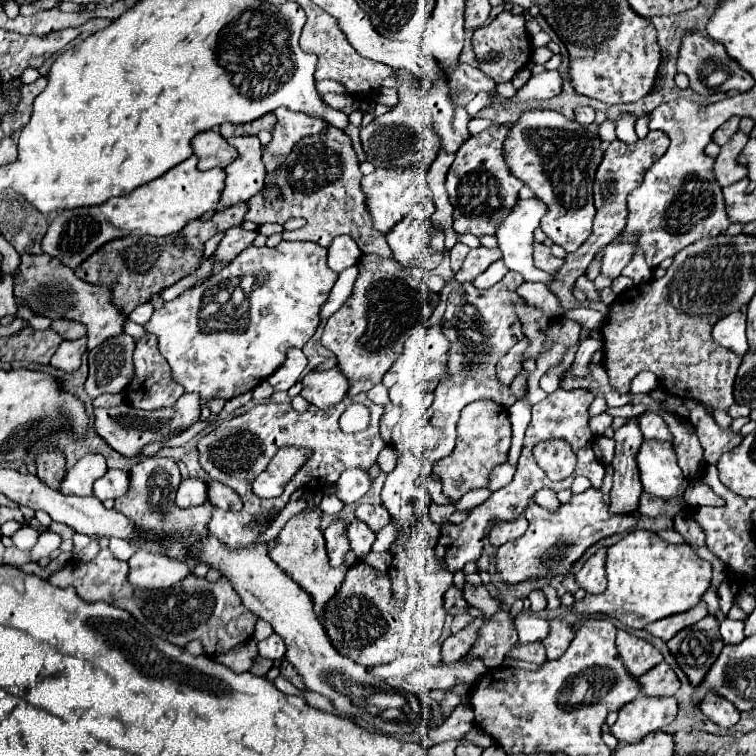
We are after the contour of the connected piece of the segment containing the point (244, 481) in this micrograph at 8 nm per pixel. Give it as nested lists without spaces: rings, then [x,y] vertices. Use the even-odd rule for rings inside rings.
[[[366,393],[356,395],[356,399],[342,399],[334,407],[328,409],[318,409],[310,405],[306,411],[294,411],[290,403],[262,403],[256,405],[254,409],[246,411],[244,415],[232,417],[222,421],[218,427],[214,427],[208,435],[204,435],[198,441],[198,453],[200,453],[200,467],[214,479],[220,481],[228,487],[232,487],[242,503],[244,509],[239,512],[223,511],[217,508],[209,522],[209,530],[218,535],[218,539],[224,539],[226,545],[230,547],[244,547],[250,541],[256,539],[256,535],[262,533],[264,527],[256,529],[246,529],[246,525],[260,513],[268,513],[270,509],[284,509],[292,491],[284,491],[278,499],[260,499],[252,493],[252,481],[254,477],[266,469],[268,461],[274,457],[276,449],[282,445],[304,445],[310,447],[314,453],[308,459],[306,467],[302,467],[302,473],[296,475],[296,489],[314,489],[314,493],[330,487],[332,483],[338,481],[338,477],[344,473],[344,469],[370,469],[376,463],[378,453],[384,449],[384,441],[378,431],[380,417],[384,413],[384,407],[374,405]],[[354,403],[362,403],[370,409],[370,425],[368,429],[360,433],[344,433],[338,425],[340,415]]]

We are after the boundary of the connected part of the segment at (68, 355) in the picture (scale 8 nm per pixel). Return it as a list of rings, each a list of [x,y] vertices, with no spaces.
[[[82,337],[78,341],[62,341],[60,347],[56,349],[56,353],[52,355],[50,365],[58,371],[72,373],[80,367],[84,353],[86,353],[86,337]]]

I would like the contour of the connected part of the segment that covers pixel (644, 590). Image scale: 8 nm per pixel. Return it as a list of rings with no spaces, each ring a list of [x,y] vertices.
[[[632,531],[624,535],[606,553],[608,587],[602,595],[586,595],[584,601],[574,603],[576,613],[600,613],[618,619],[622,625],[642,629],[658,619],[678,615],[692,609],[710,587],[712,565],[694,555],[686,545],[672,545],[652,531]]]

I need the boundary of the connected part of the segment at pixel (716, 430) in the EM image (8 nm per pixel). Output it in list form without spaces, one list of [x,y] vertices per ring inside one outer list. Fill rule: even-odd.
[[[684,401],[684,405],[690,409],[688,423],[694,427],[696,435],[700,439],[706,463],[716,465],[722,453],[730,451],[732,447],[736,447],[744,439],[742,433],[724,431],[722,427],[718,427],[714,417],[710,417],[706,413],[706,409],[702,405],[698,405],[696,401]]]

